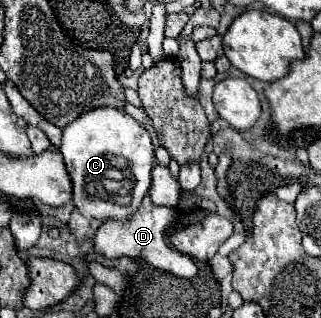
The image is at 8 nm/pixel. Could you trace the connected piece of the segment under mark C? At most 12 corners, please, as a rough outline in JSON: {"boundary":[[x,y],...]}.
{"boundary":[[124,110],[64,128],[60,152],[84,216],[126,220],[156,162]]}

